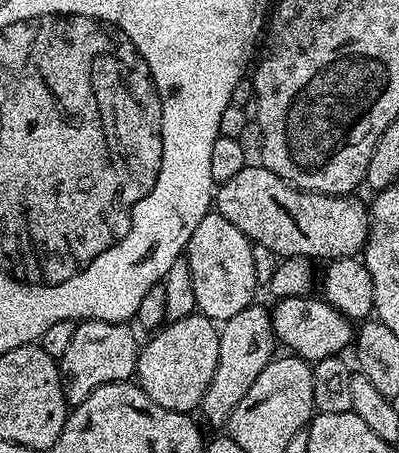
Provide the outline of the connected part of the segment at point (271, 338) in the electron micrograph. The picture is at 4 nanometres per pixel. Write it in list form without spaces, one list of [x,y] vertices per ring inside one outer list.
[[[259,303],[249,304],[246,310],[238,310],[234,318],[223,321],[218,342],[218,367],[214,369],[214,378],[210,378],[210,386],[206,386],[206,394],[202,398],[198,412],[212,424],[227,425],[230,414],[242,398],[246,398],[246,390],[254,386],[258,374],[273,359],[278,348],[274,316],[271,311],[259,308]]]

